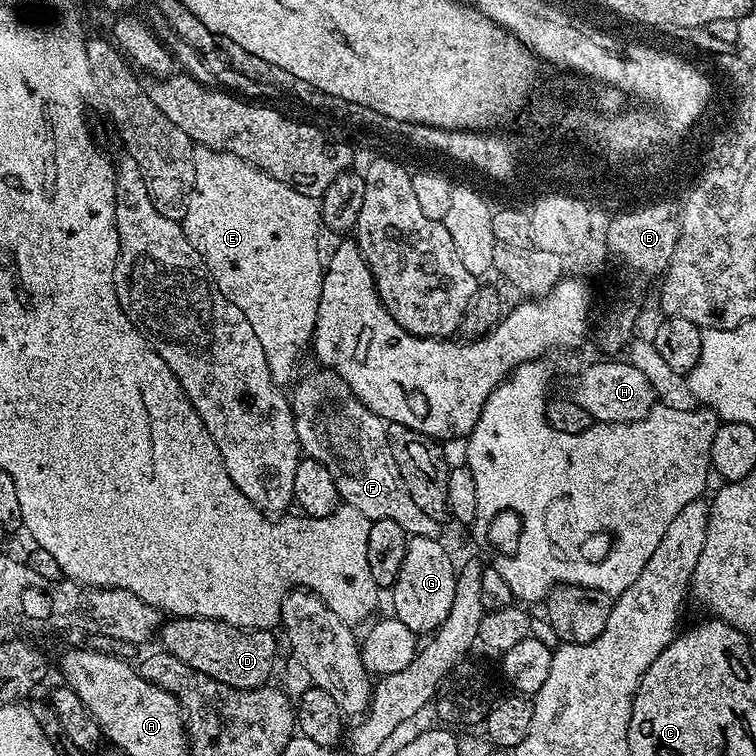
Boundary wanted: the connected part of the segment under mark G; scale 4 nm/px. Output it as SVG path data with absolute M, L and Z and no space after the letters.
M431 536L409 537L398 578L390 589L395 619L414 633L436 631L450 613L456 588L456 571L441 541Z

